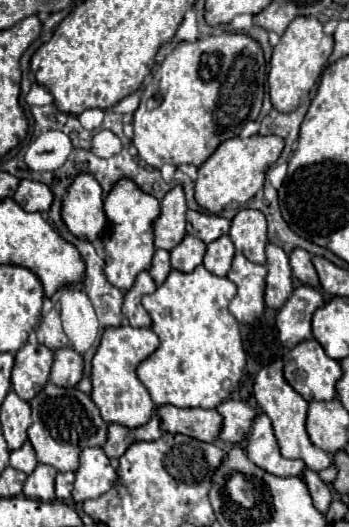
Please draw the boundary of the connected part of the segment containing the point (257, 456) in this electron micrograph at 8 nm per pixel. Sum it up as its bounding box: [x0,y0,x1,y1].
[246,414,304,476]

